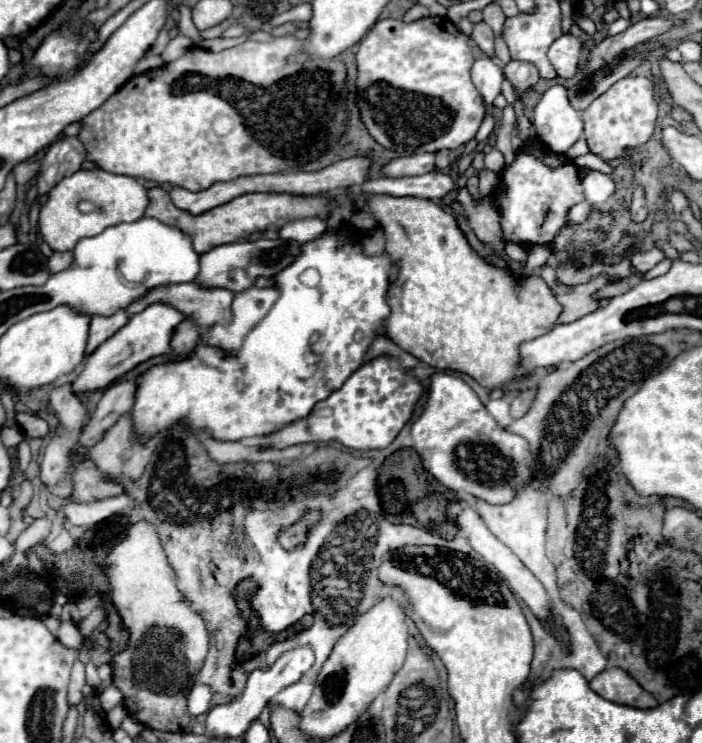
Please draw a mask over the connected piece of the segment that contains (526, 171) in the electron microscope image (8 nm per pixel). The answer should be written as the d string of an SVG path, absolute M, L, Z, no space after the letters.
M534 142L526 146L512 166L502 170L502 184L506 190L494 192L496 206L502 214L502 232L508 242L530 242L530 244L550 244L560 228L566 224L568 208L582 200L582 184L578 176L578 168L572 162L562 164L552 170L540 162L540 156L546 152L542 142Z

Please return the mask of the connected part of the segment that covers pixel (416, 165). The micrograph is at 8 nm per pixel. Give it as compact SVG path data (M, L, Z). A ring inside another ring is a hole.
M412 154L406 158L396 158L388 166L384 166L384 174L390 178L402 178L402 176L418 176L434 170L436 154Z

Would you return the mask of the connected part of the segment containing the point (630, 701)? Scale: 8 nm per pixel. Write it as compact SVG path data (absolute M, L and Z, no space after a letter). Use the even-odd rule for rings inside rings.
M606 668L590 680L590 688L610 702L618 702L632 708L654 708L658 702L646 692L626 670Z

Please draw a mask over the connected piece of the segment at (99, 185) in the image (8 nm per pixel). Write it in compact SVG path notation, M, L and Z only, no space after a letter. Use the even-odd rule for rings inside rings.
M78 170L74 176L68 176L66 180L60 180L48 194L48 202L40 208L40 220L38 228L44 238L44 242L56 250L56 252L70 252L76 242L84 236L96 236L104 228L120 224L120 222L134 222L144 216L148 196L146 188L130 178L130 176L118 176L110 174L106 170ZM88 200L96 204L100 210L94 210L90 214L82 214L78 210L78 202Z

